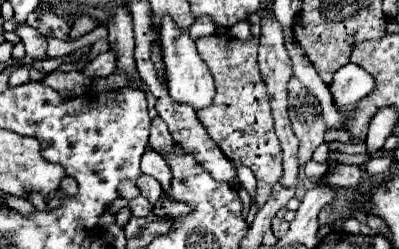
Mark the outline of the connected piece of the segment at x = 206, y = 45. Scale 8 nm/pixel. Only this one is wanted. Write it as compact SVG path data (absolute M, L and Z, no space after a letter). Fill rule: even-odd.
M214 34L198 40L198 52L210 66L216 82L216 96L210 108L202 108L202 112L196 112L196 116L226 158L240 162L254 172L258 182L254 202L258 208L262 208L274 184L282 178L282 148L278 136L274 134L274 118L268 106L266 84L258 72L256 50L256 38L238 40L230 34Z

